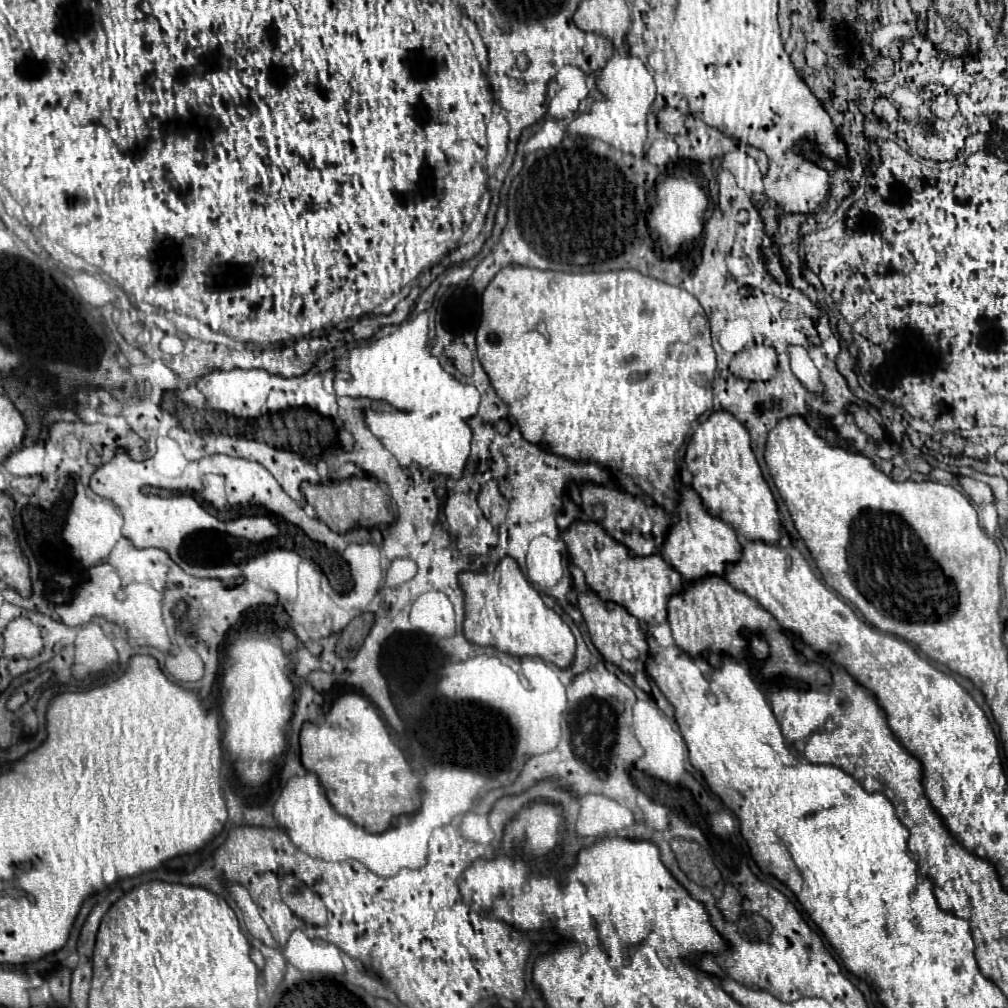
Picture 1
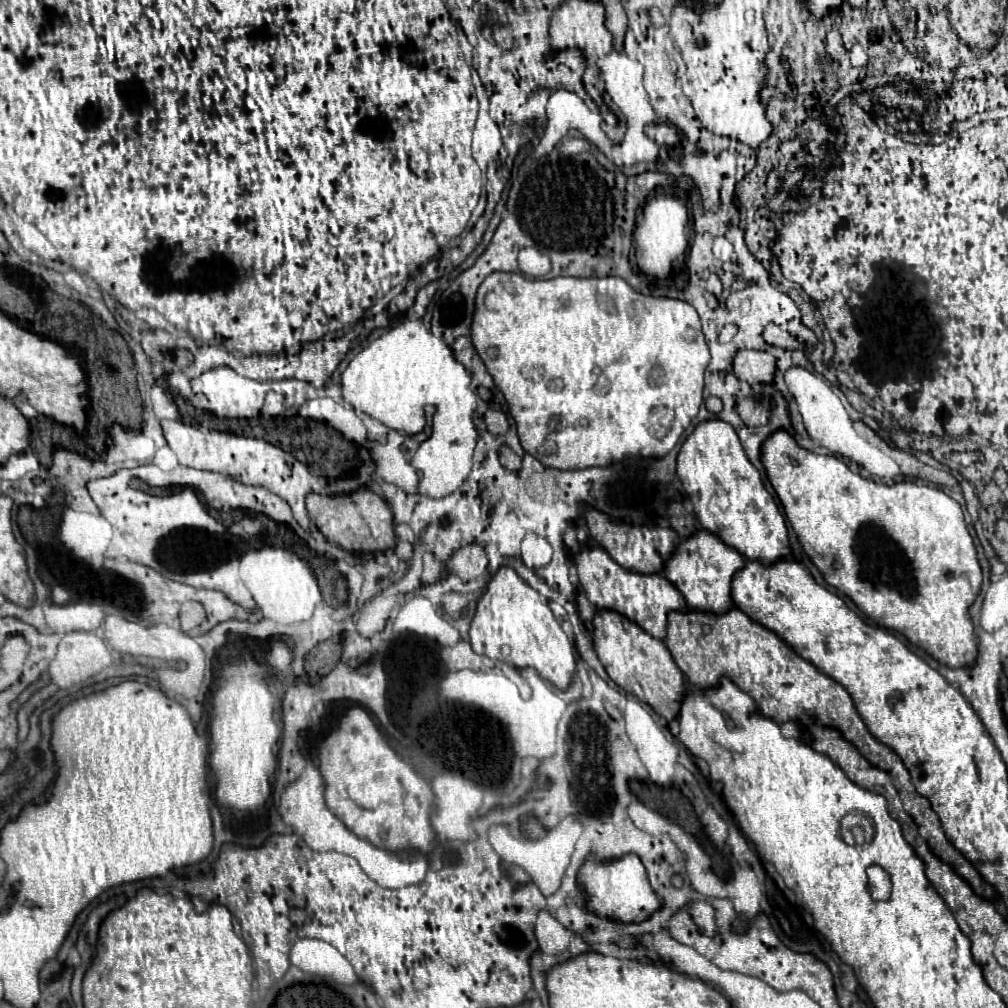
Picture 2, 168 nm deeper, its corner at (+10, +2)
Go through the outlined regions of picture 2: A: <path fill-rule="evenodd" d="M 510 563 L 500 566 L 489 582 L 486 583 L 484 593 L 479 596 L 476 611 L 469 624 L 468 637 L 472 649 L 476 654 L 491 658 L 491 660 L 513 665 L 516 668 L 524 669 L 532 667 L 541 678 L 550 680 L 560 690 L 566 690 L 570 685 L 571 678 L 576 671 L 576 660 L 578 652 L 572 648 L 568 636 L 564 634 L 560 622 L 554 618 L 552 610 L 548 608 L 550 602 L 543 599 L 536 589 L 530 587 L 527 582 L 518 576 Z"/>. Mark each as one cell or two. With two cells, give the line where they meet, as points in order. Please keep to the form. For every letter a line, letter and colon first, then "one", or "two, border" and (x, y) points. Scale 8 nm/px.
A: one

